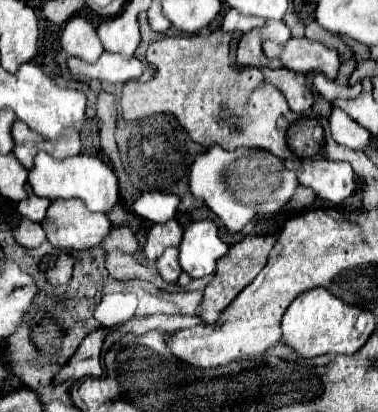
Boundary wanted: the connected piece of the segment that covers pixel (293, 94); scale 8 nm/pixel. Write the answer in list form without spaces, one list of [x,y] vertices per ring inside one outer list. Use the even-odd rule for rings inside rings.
[[[264,68],[262,72],[264,72],[266,82],[274,84],[286,96],[292,112],[304,114],[306,110],[310,110],[310,106],[314,104],[314,96],[312,96],[310,88],[306,86],[304,74],[294,74],[288,68],[278,68],[278,70]]]

